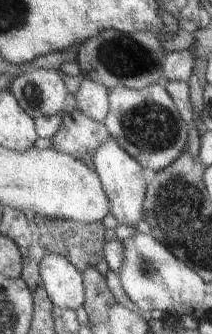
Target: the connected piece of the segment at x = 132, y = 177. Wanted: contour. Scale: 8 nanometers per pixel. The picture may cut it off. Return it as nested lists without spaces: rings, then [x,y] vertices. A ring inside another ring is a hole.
[[[114,138],[104,140],[93,155],[93,167],[98,174],[103,190],[111,203],[111,214],[119,224],[137,226],[144,220],[144,200],[146,199],[146,183],[144,181],[142,166],[129,153],[126,153]]]

